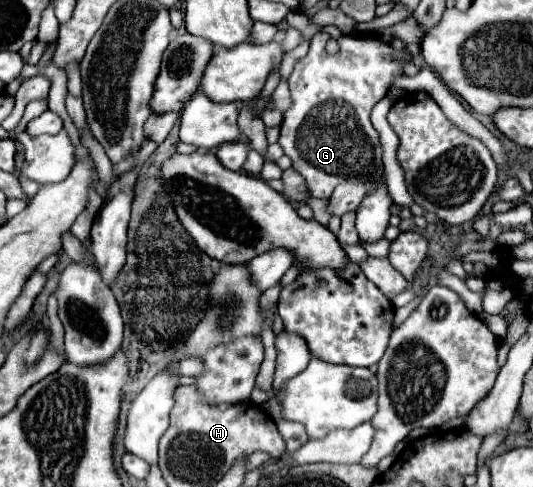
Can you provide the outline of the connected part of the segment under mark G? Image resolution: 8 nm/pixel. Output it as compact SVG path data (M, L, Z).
M318 32L310 42L308 54L294 66L288 78L292 106L284 112L278 144L292 158L292 168L306 180L312 198L330 198L332 190L342 182L376 184L356 210L360 240L376 242L384 238L392 196L388 194L382 144L370 122L370 110L388 94L394 78L404 74L404 64L412 64L412 54L392 48L376 34L342 34L336 38L336 54L326 52L328 40L330 34Z

